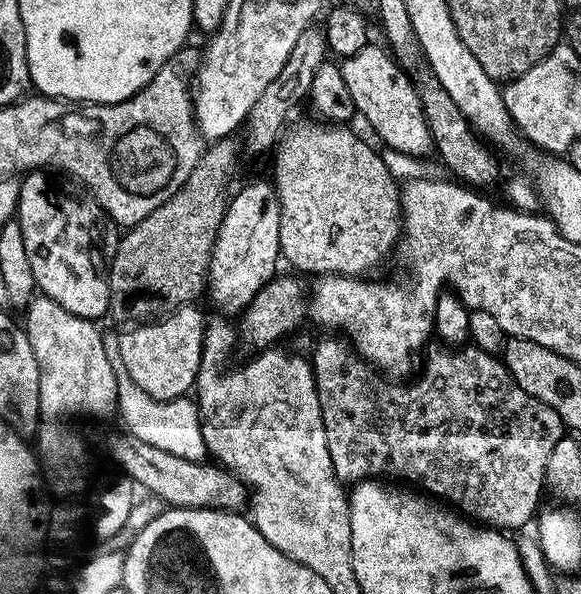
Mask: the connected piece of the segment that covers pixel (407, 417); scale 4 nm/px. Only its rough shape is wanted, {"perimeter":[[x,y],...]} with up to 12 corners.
{"perimeter":[[313,345],[339,480],[535,519],[560,414],[497,355],[431,347],[391,382]]}

